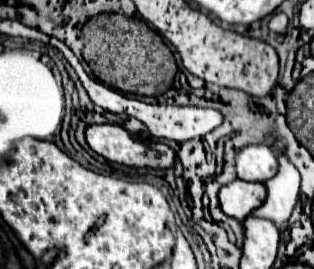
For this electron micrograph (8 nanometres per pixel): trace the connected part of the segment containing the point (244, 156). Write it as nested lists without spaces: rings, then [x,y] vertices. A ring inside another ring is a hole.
[[[246,146],[236,156],[236,172],[246,182],[266,182],[278,172],[278,158],[264,146]]]

